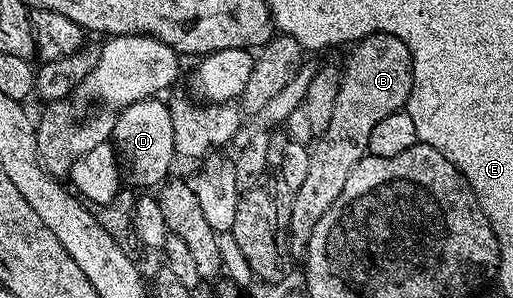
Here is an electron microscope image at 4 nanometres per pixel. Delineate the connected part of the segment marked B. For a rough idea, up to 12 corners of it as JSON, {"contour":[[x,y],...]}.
{"contour":[[367,34],[343,62],[331,124],[293,191],[289,253],[369,154],[375,124],[406,109],[413,61]]}

